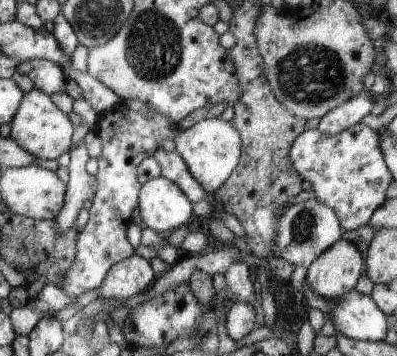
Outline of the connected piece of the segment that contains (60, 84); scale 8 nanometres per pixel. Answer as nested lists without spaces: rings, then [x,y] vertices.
[[[44,59],[22,61],[18,64],[17,71],[24,76],[29,76],[33,80],[35,88],[46,94],[65,91],[64,84],[68,78],[66,78],[66,72],[58,64]]]

